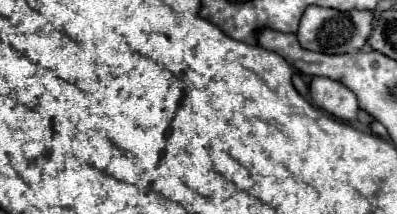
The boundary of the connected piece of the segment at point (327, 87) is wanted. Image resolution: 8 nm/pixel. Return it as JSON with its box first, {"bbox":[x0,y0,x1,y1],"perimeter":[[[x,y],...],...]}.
{"bbox":[310,78,358,122],"perimeter":[[[312,78],[310,96],[318,108],[330,112],[332,116],[348,122],[358,120],[358,98],[342,82],[330,78]]]}

